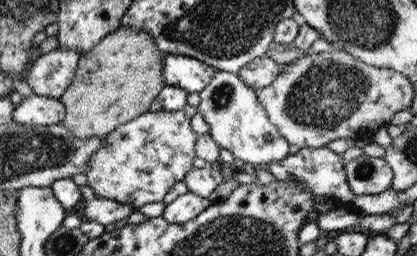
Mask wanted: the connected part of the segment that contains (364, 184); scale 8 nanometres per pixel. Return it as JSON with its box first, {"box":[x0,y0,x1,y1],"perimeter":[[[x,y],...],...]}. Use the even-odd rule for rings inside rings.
{"box":[345,156,393,194],"perimeter":[[[360,156],[345,163],[350,189],[356,194],[378,194],[390,188],[393,171],[384,157]]]}

